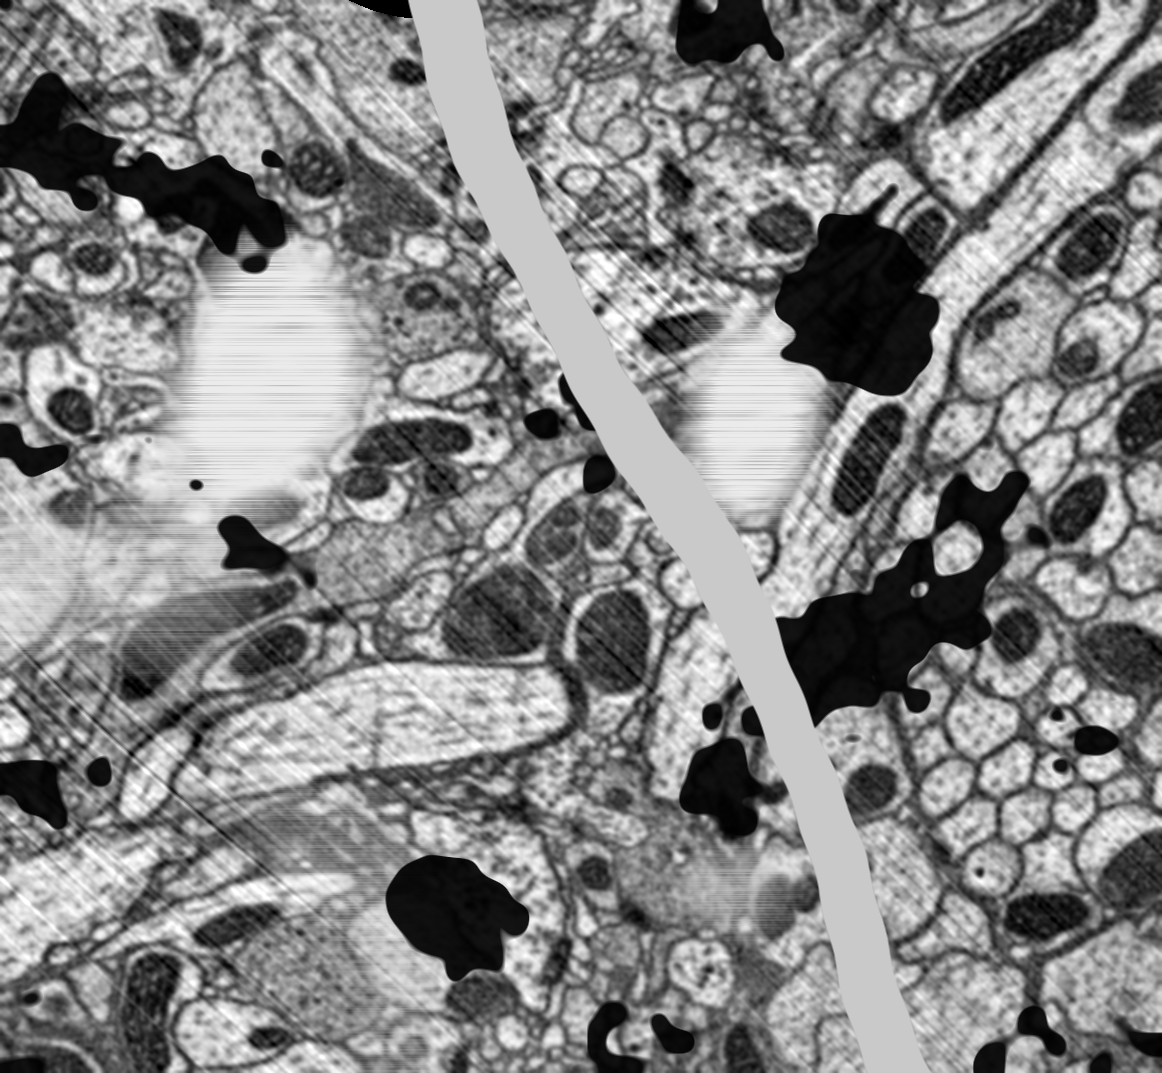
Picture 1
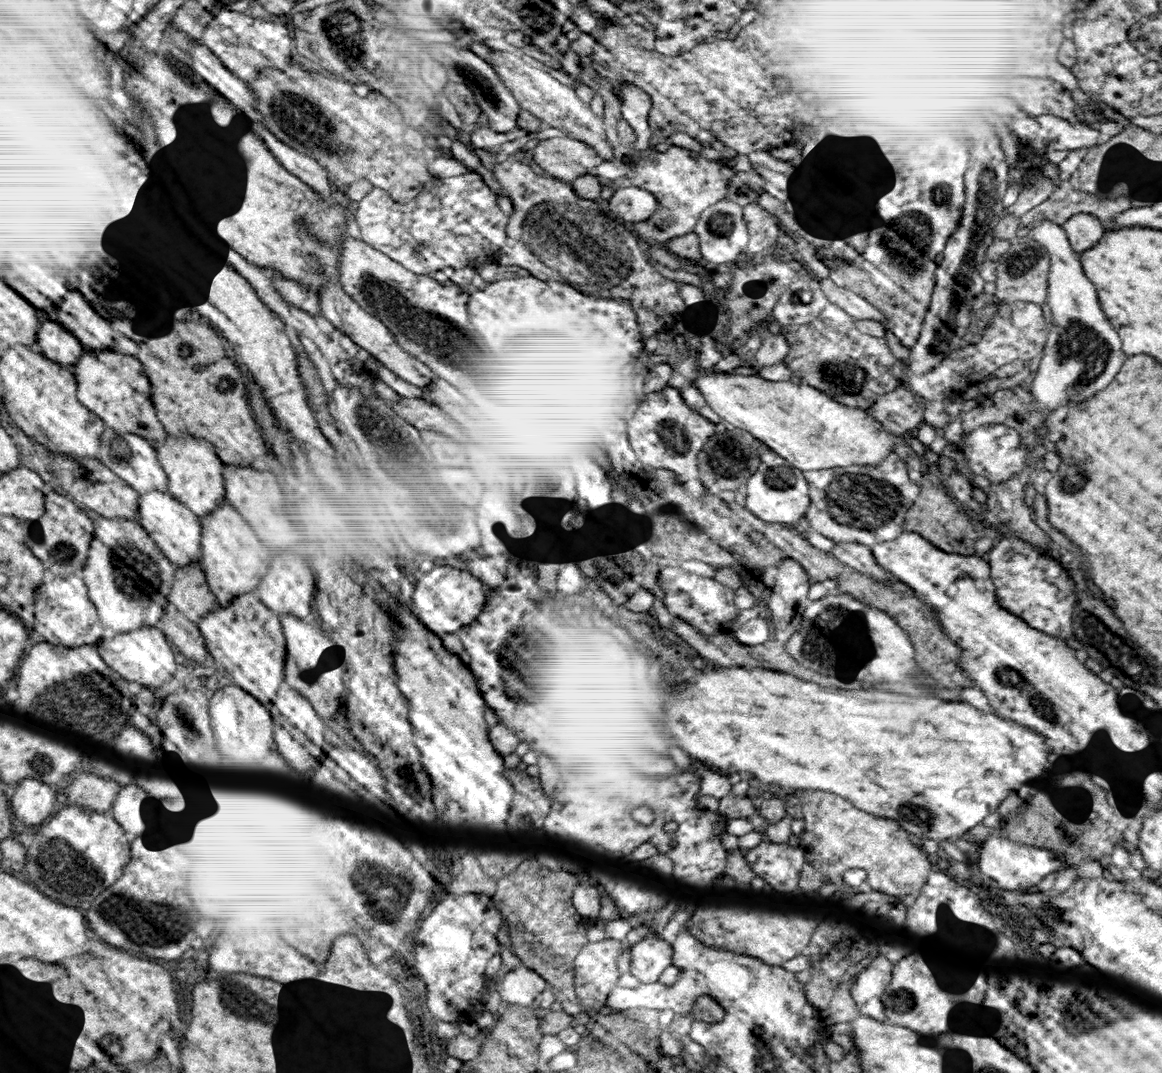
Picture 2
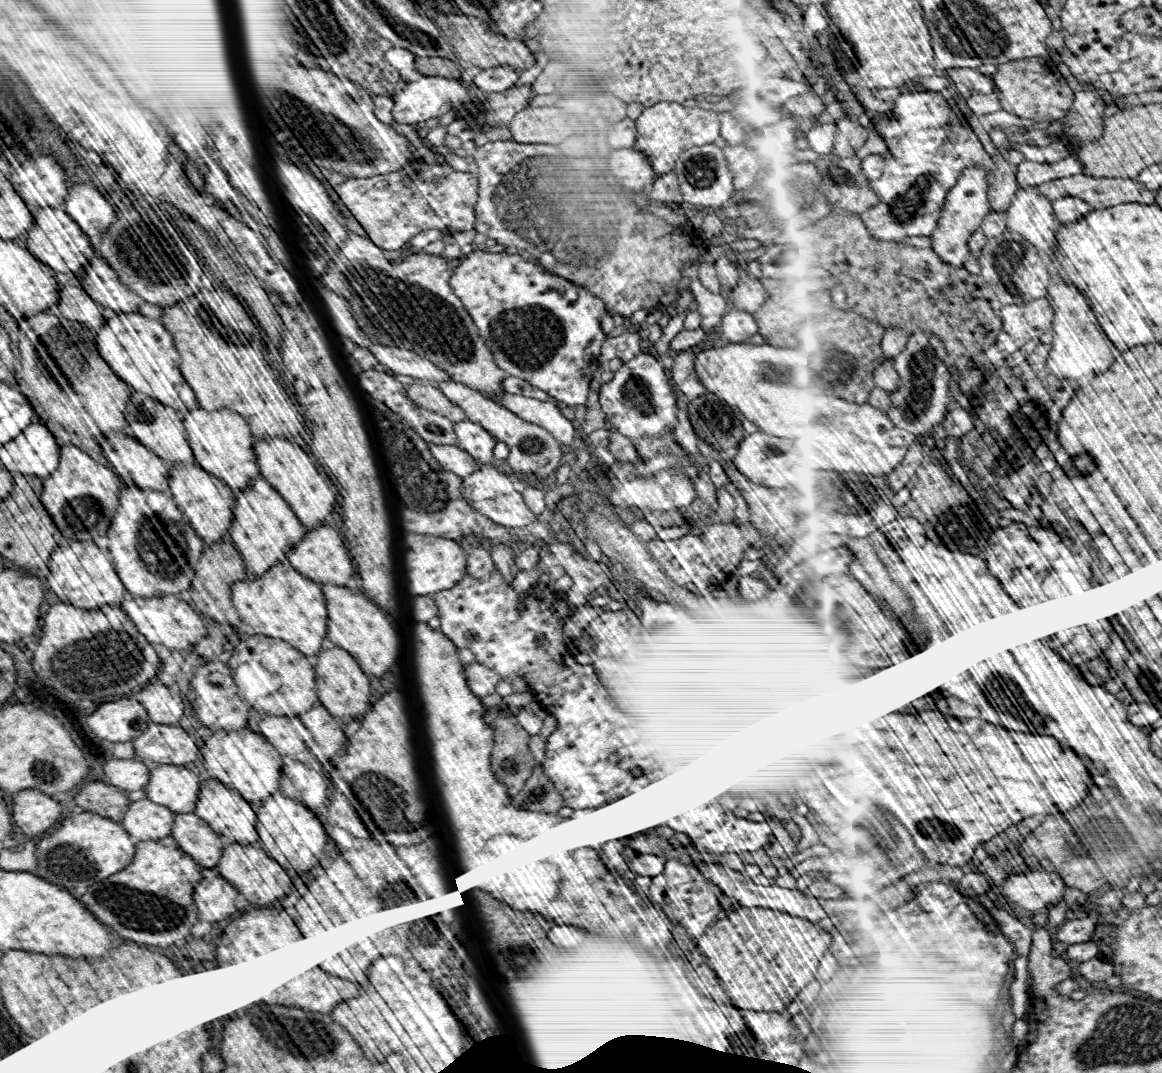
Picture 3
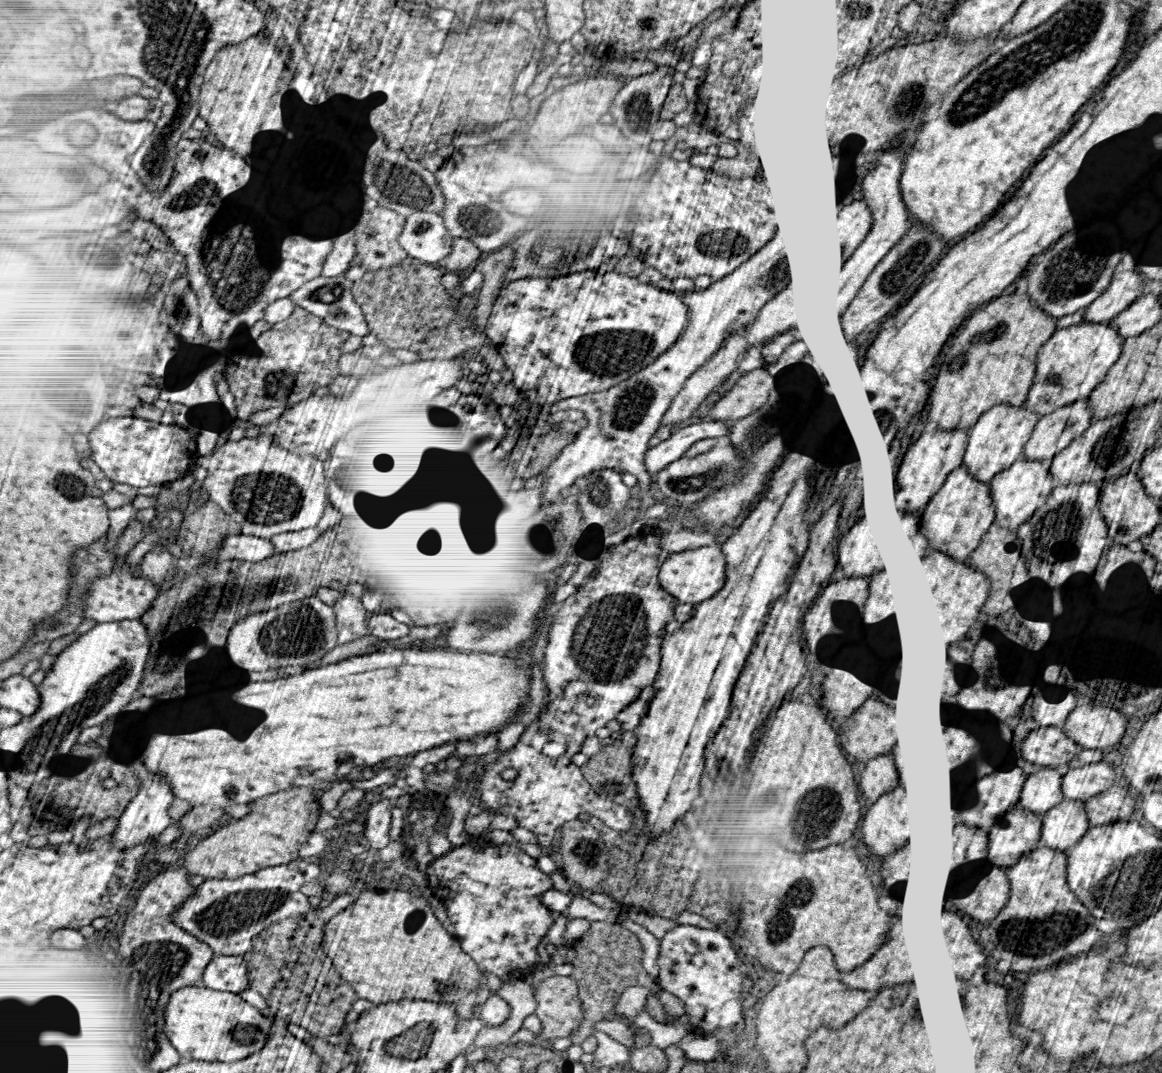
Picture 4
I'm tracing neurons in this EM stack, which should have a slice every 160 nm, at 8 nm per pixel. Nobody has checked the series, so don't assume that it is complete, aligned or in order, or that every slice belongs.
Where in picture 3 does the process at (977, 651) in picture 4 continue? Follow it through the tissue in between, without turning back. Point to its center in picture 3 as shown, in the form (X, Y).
(219, 708)

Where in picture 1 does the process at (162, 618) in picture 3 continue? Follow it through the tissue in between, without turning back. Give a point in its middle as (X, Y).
(1077, 590)

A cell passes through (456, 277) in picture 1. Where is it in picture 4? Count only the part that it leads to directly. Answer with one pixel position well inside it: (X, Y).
(463, 255)

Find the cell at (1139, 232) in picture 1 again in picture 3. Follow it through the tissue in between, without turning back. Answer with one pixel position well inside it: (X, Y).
(102, 283)

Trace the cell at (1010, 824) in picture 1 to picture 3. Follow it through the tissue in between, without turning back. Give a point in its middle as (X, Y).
(190, 832)

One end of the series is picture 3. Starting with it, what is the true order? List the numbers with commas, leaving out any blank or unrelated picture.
3, 2, 4, 1

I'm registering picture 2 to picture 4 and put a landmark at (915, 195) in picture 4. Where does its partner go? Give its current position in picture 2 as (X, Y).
(275, 205)

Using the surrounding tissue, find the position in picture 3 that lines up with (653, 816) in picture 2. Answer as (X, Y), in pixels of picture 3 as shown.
(639, 759)

